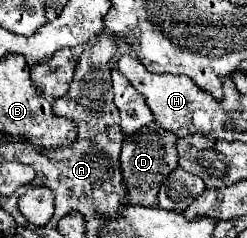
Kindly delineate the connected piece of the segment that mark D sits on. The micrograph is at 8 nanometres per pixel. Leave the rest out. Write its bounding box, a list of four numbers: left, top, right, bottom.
[121,123,177,207]

